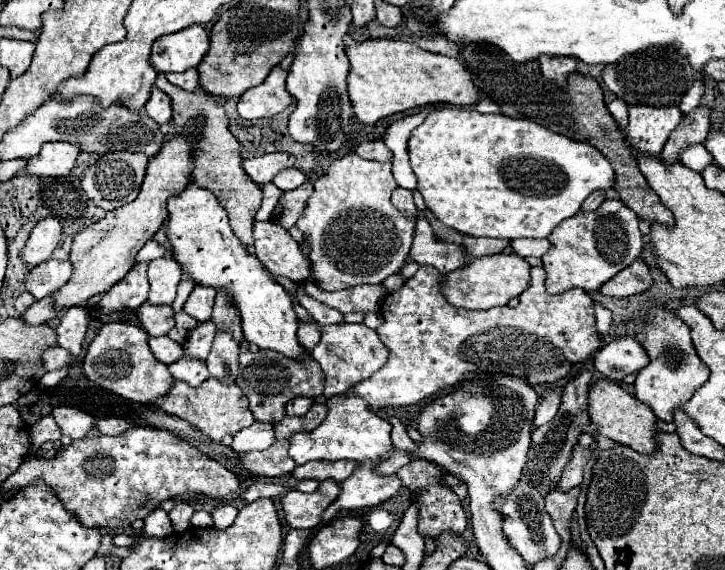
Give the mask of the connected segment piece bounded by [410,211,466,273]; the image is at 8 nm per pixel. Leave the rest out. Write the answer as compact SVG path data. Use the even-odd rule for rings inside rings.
M418 211L416 235L410 257L420 265L430 265L440 273L454 271L466 263L466 253L456 243L446 243L434 237L434 231L422 211Z

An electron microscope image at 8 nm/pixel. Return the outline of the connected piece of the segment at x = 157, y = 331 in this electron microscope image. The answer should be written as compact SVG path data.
M144 303L136 309L136 315L142 323L142 327L152 335L166 335L172 327L174 327L174 311L170 305L152 305L152 303Z

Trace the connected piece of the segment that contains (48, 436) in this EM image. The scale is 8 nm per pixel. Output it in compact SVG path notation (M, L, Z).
M46 415L42 417L40 421L36 421L32 427L30 427L30 455L34 455L42 443L46 441L58 441L62 437L56 421L52 419L52 415Z

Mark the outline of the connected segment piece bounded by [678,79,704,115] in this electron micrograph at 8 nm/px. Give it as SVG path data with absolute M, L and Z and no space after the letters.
M696 79L694 85L688 89L688 93L684 95L684 99L682 99L680 105L678 105L678 107L680 107L680 113L686 115L686 113L690 113L694 107L698 107L702 93L704 93L704 81Z

